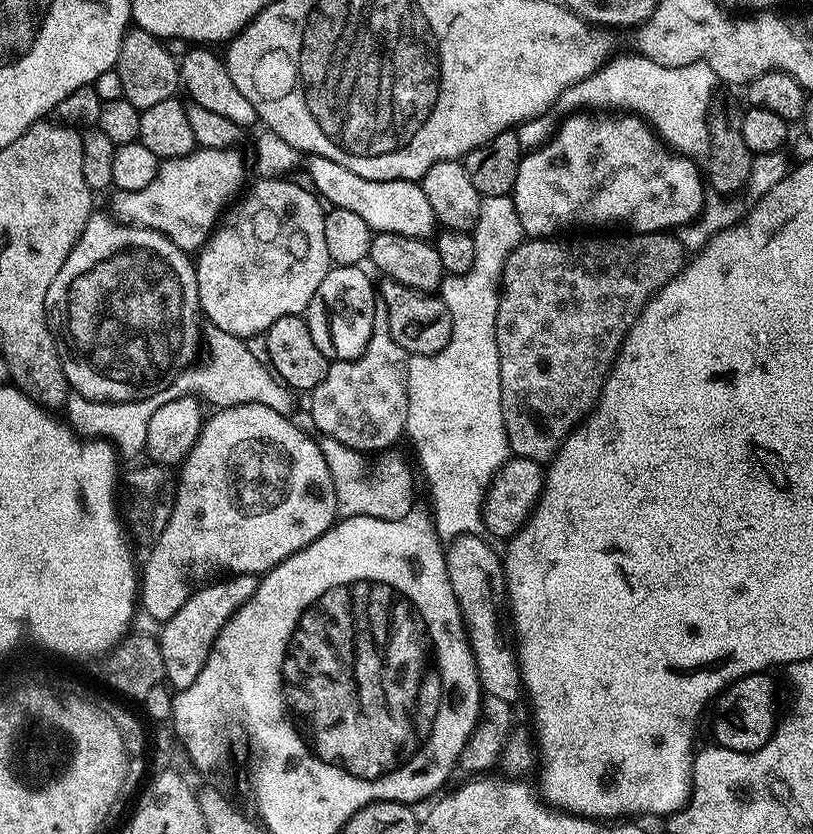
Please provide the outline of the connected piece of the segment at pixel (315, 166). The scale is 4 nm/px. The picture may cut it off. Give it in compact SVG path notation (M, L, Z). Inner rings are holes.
M309 155L308 176L312 179L311 187L321 201L331 207L342 210L354 210L372 227L373 233L389 232L403 236L428 238L437 231L436 213L430 206L428 193L420 189L415 180L371 180L330 162L330 158Z

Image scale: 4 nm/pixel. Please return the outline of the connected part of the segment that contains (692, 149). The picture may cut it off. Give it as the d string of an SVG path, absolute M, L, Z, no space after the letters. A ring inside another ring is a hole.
M635 55L605 59L596 72L561 94L554 105L555 111L564 114L569 109L578 110L587 106L598 110L625 110L647 120L660 138L679 153L689 154L694 158L699 157L699 152L700 155L707 153L710 123L708 107L711 106L712 95L718 87L712 65L701 62L667 68L654 63L649 56Z

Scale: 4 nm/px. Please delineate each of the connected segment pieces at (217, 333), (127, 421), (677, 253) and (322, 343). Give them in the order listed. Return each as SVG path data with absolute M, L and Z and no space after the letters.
M208 326L202 332L202 348L208 351L208 360L199 361L200 369L196 376L204 380L208 376L208 396L216 400L217 409L233 408L243 404L270 406L270 410L278 410L278 414L291 417L293 389L281 382L274 375L271 367L262 365L251 355L245 341L234 334L226 334L222 330Z
M175 375L166 385L155 389L150 395L138 400L127 400L124 403L90 400L77 392L71 391L64 403L67 423L86 438L102 437L113 442L117 451L124 457L140 455L145 451L146 429L150 417L161 406L174 402L176 398L191 395L191 391L180 384L180 375Z
M638 232L635 234L588 234L585 240L564 240L568 238L528 238L520 243L506 259L504 259L504 272L500 276L499 290L500 301L498 302L498 314L496 315L496 345L498 346L498 366L500 367L500 389L502 390L502 418L506 426L506 434L508 435L508 447L513 457L521 456L527 460L539 460L541 462L551 461L556 456L558 449L565 440L568 439L570 433L597 407L600 392L604 389L604 383L608 381L608 373L612 370L612 365L615 364L617 356L621 352L625 340L629 336L629 332L635 326L636 320L640 317L648 301L660 291L665 288L677 274L682 272L686 265L686 249L682 241L675 235L665 234L663 232Z
M359 265L331 267L306 309L310 334L329 360L354 360L364 354L371 338L378 294L375 283Z

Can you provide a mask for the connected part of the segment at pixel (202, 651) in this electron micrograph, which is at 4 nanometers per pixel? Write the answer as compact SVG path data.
M228 574L197 588L195 594L184 603L182 610L174 618L163 621L161 632L158 632L162 662L167 683L179 690L190 686L202 670L214 642L226 622L256 593L257 577L246 574Z

